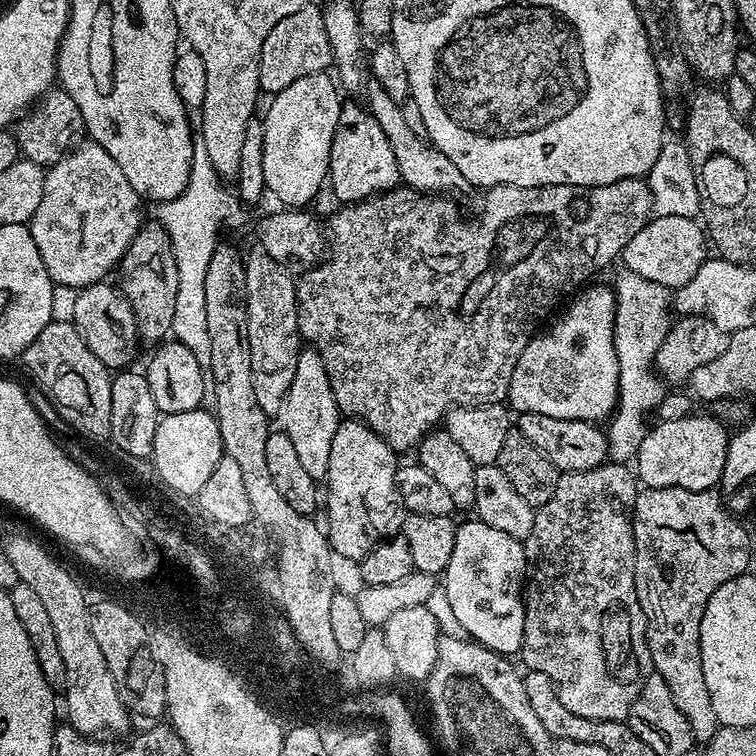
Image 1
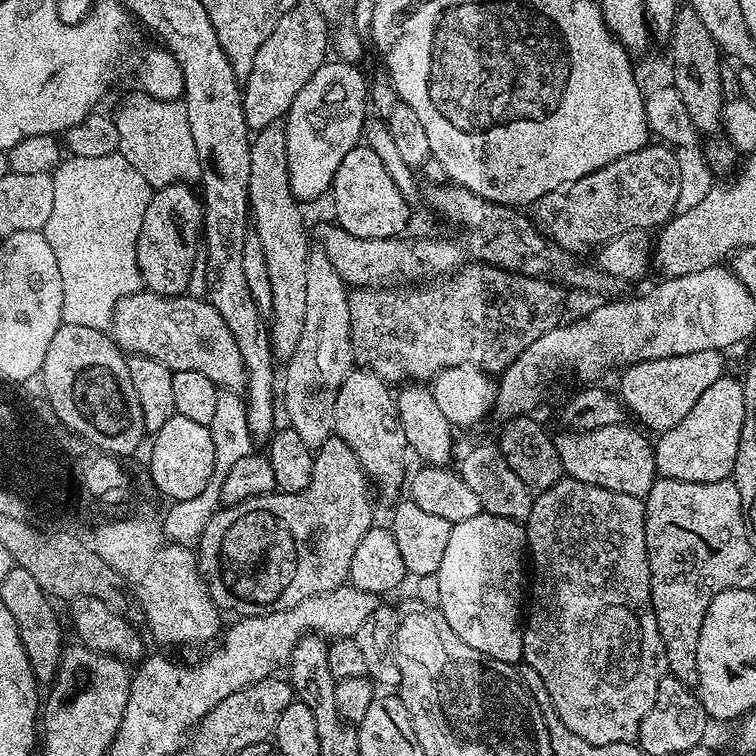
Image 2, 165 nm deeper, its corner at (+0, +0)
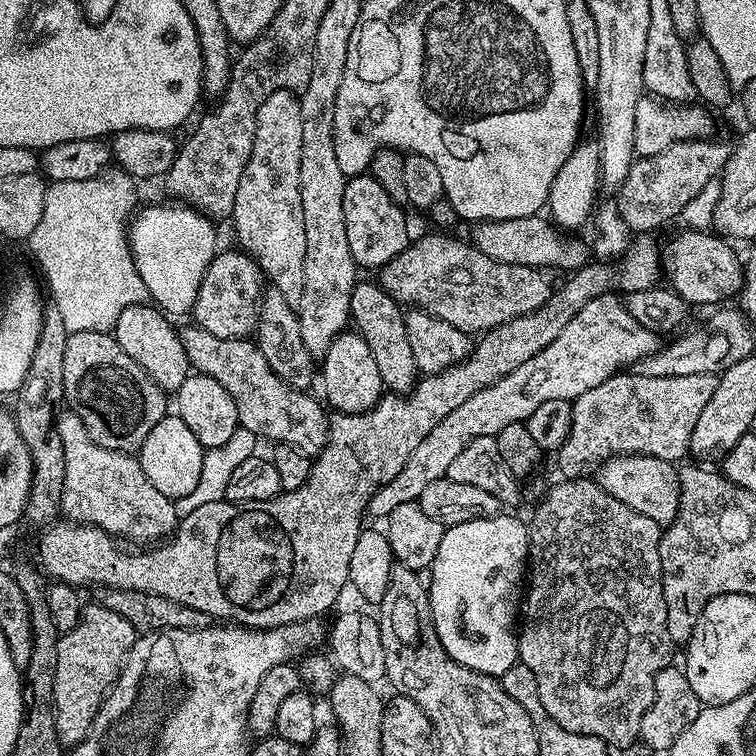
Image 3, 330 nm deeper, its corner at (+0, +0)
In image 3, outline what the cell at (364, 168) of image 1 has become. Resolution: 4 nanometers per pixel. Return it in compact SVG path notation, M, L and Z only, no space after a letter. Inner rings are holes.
M370 174L351 177L345 183L342 214L346 214L346 239L350 242L350 254L356 265L361 269L373 268L373 270L379 270L409 247L408 220L404 217L404 211L405 209L401 204L394 202L394 198L390 198L390 194L386 194L386 190L382 190L382 182L378 182Z

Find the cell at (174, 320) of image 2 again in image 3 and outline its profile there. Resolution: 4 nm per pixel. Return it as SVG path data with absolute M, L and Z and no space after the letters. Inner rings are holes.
M195 326L183 329L182 339L189 365L199 375L222 382L226 394L234 398L241 428L250 430L261 441L272 440L273 445L294 446L294 450L302 450L302 454L313 458L323 450L328 441L330 419L329 413L324 413L325 405L307 391L289 388L287 382L270 368L256 342L248 338L223 340L210 334L210 330Z

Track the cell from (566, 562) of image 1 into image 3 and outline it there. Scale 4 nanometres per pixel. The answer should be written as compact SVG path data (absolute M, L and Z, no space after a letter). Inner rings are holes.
M564 478L561 484L556 484L547 489L544 495L539 499L536 513L533 514L532 520L528 524L528 559L530 561L530 584L532 580L532 589L527 589L526 595L522 600L522 623L518 628L518 660L519 663L530 666L530 671L534 673L534 679L538 682L538 698L542 698L542 706L546 706L546 714L550 714L550 718L554 718L554 722L558 722L558 726L562 726L566 730L570 730L574 734L586 734L604 741L605 744L616 748L628 748L634 745L640 739L640 727L642 726L642 714L646 714L646 710L650 710L650 702L654 702L654 678L658 678L658 670L669 667L673 663L672 651L674 645L670 634L666 630L666 598L662 594L662 566L660 565L660 534L661 525L654 522L654 518L646 518L646 514L638 514L638 510L630 510L630 506L626 506L626 502L618 502L618 498L614 498L610 494L606 494L606 490L602 490L599 482L592 478Z

